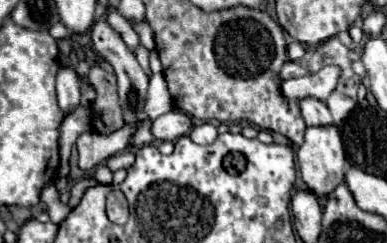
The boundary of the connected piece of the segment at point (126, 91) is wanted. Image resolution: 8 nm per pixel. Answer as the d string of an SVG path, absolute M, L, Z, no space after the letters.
M95 22L91 28L91 40L93 40L93 48L99 56L103 56L115 70L117 74L117 84L119 84L119 98L121 98L121 110L123 110L123 118L125 124L137 124L147 120L145 114L145 96L147 96L147 86L149 86L149 78L145 76L145 72L141 70L135 54L131 48L127 48L127 44L121 40L121 36L107 24L107 22Z

